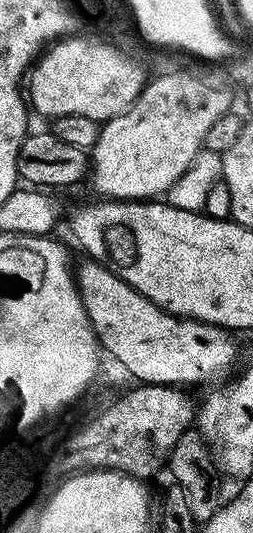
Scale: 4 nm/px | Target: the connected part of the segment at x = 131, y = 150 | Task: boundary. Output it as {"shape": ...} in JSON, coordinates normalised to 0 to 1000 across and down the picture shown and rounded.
{"shape":[[[696,131],[605,144],[538,195],[542,208],[593,208],[593,220],[542,225],[502,216],[415,235],[411,268],[372,272],[348,308],[348,341],[391,370],[593,379],[652,364],[743,319],[759,296],[802,276],[822,236],[881,218],[913,195],[901,167],[818,165],[775,139],[739,146],[735,137]]]}

